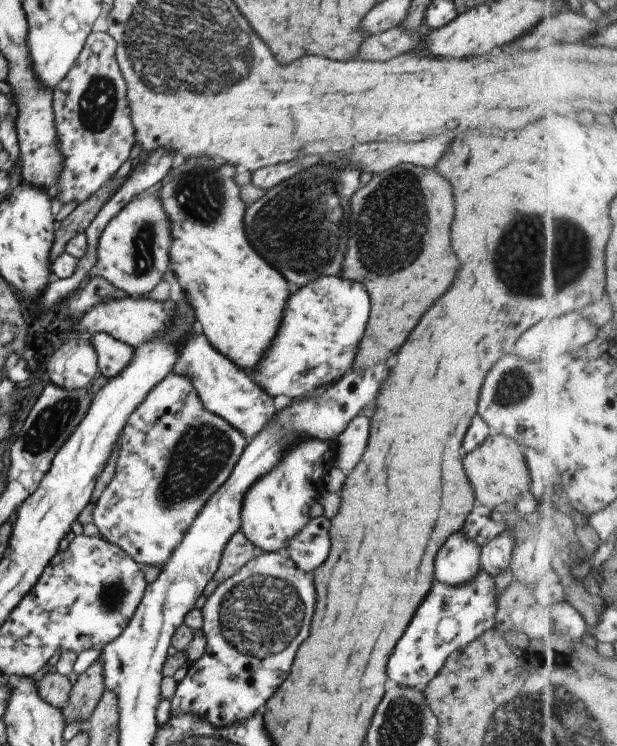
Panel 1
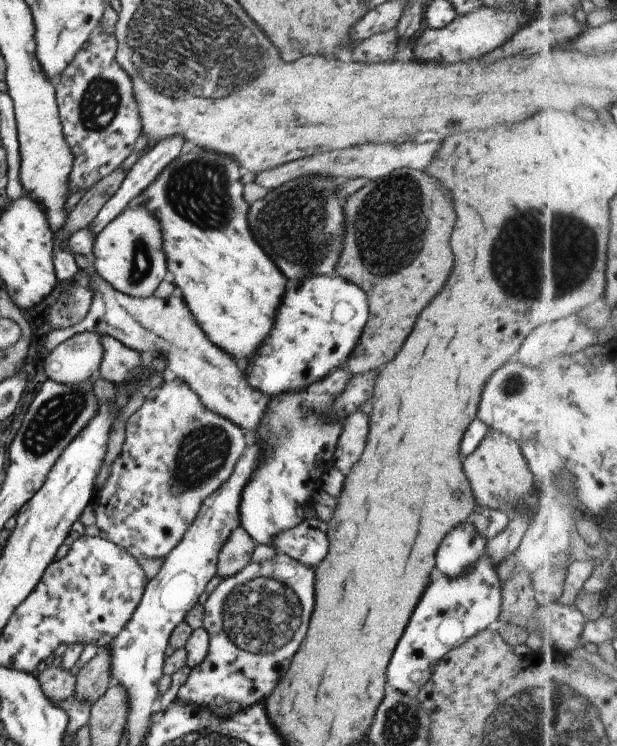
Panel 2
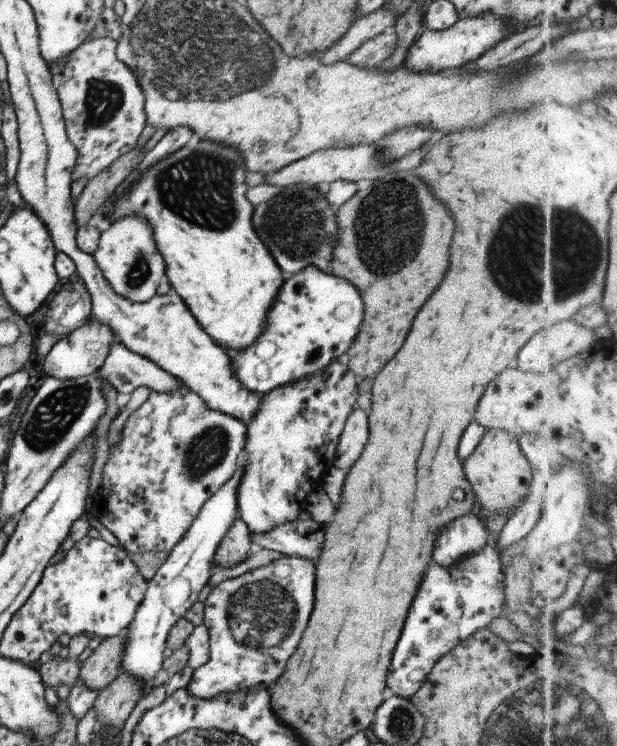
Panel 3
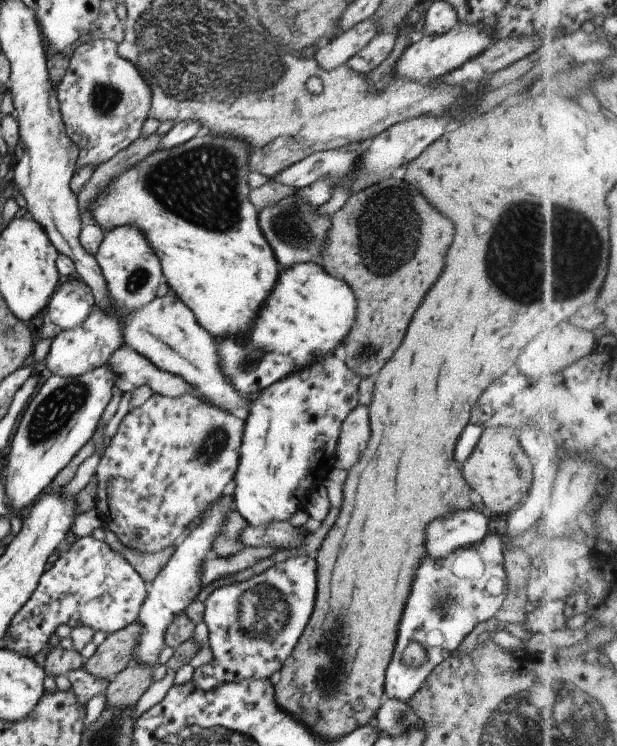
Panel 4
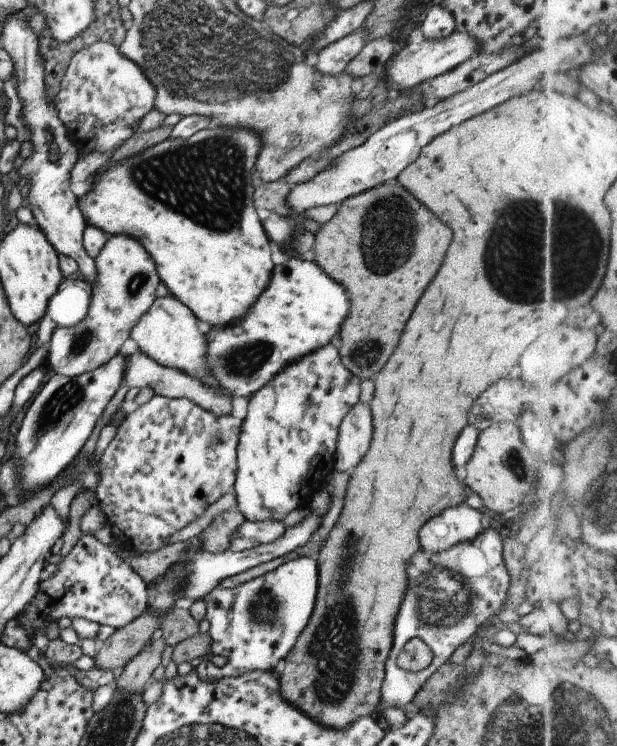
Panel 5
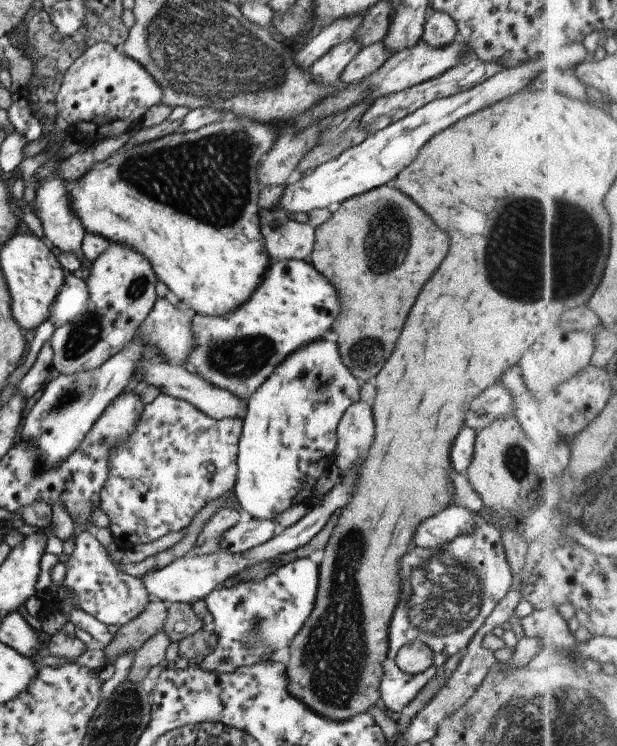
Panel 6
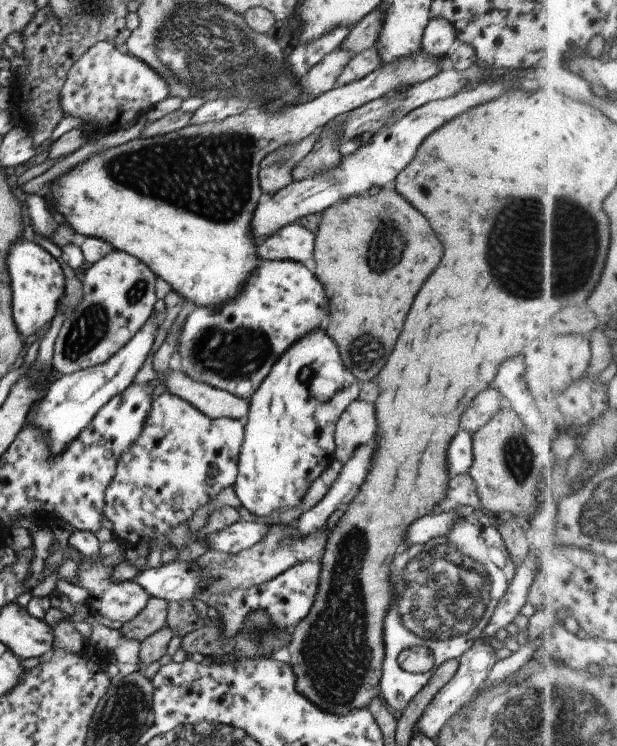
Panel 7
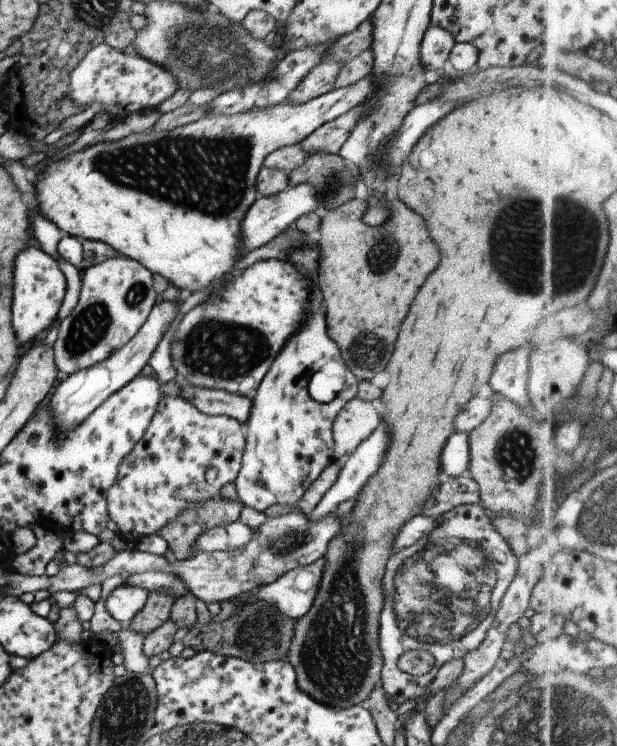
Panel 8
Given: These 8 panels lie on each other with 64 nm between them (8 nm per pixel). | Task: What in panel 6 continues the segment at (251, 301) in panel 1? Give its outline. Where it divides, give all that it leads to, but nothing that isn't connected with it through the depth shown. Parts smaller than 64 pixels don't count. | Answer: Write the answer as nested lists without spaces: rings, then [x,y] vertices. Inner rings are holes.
[[[229,115],[222,121],[211,123],[196,131],[176,131],[164,138],[158,138],[158,140],[152,140],[146,144],[138,144],[138,146],[127,144],[113,156],[106,158],[104,162],[94,164],[86,174],[82,174],[76,180],[76,190],[69,192],[70,208],[76,210],[76,216],[80,218],[86,232],[100,234],[109,242],[126,244],[128,248],[132,246],[134,250],[144,254],[146,260],[152,264],[156,277],[178,296],[180,302],[188,305],[196,314],[226,316],[228,312],[240,308],[256,292],[256,288],[264,280],[264,272],[268,270],[271,263],[266,246],[264,246],[264,234],[258,208],[258,194],[262,185],[259,183],[257,175],[262,156],[272,148],[272,144],[276,144],[276,138],[278,138],[278,126],[274,126],[274,124],[262,124],[262,122],[254,122],[248,118],[236,118]]]

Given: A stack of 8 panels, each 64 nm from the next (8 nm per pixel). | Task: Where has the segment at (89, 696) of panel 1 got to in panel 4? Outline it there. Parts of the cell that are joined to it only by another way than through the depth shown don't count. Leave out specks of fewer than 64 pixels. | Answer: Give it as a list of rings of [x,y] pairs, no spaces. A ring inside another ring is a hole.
[[[135,621],[126,628],[109,634],[96,648],[94,656],[85,662],[84,670],[96,679],[111,680],[132,663],[140,632],[142,626]]]

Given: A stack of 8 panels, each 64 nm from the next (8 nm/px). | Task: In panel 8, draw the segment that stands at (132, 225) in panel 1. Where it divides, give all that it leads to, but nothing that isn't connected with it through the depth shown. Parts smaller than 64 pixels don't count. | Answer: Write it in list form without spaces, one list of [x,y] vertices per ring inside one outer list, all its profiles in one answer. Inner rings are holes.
[[[123,255],[108,258],[88,268],[82,278],[82,290],[80,290],[78,304],[74,306],[70,315],[60,322],[59,335],[53,346],[54,364],[58,371],[72,375],[80,370],[89,369],[128,344],[136,332],[140,331],[142,324],[152,312],[152,308],[157,304],[158,294],[154,291],[153,281],[153,273],[148,268]]]

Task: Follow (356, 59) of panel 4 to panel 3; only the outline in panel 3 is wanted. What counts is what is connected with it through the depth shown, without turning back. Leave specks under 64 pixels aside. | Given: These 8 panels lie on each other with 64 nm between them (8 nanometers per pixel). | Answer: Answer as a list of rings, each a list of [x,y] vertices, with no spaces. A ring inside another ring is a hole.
[[[394,30],[381,33],[362,44],[360,48],[356,48],[356,52],[348,58],[348,62],[354,66],[360,66],[360,68],[379,67],[382,62],[394,54],[396,42],[397,35]]]

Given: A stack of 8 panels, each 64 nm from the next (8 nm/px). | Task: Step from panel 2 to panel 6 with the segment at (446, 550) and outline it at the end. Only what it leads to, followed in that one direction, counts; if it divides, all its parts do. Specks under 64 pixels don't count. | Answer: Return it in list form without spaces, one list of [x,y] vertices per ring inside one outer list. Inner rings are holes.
[[[463,507],[446,508],[444,512],[426,518],[418,524],[414,532],[414,544],[422,548],[442,548],[444,544],[450,544],[458,534],[472,532],[475,520],[471,511]]]

